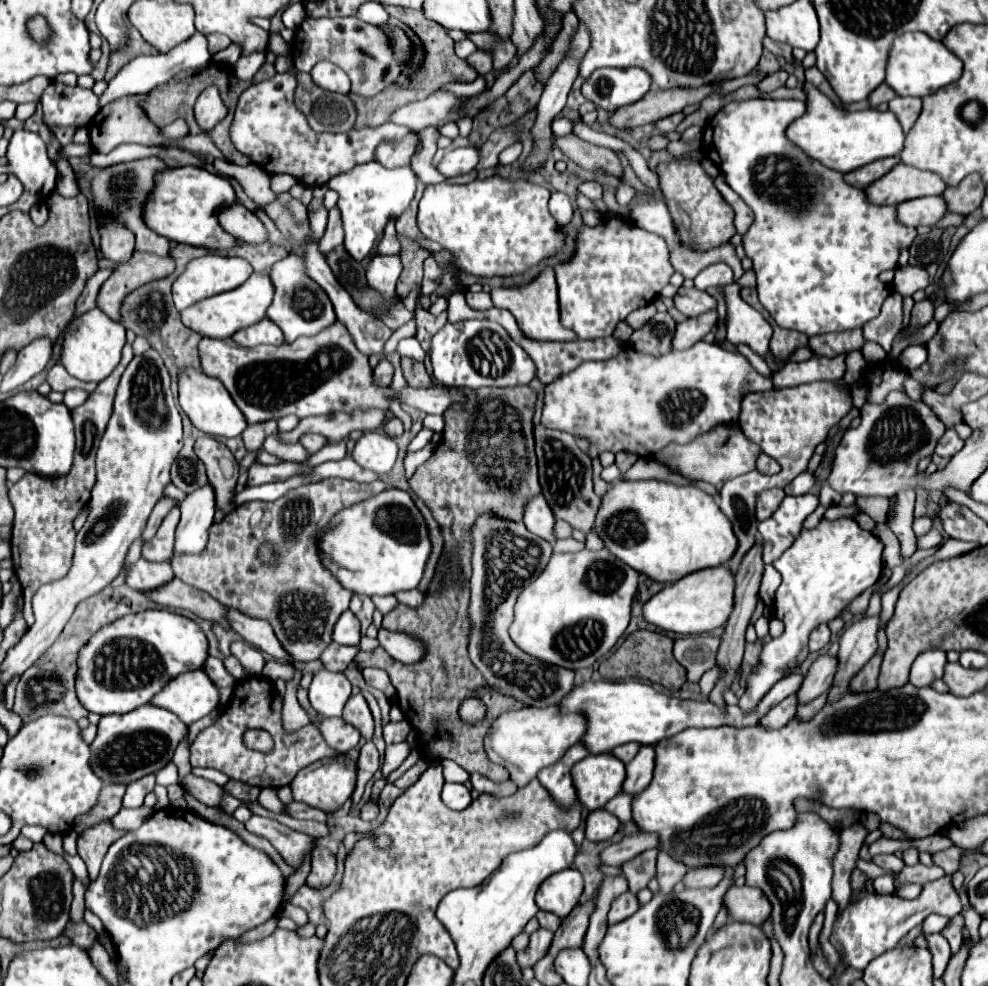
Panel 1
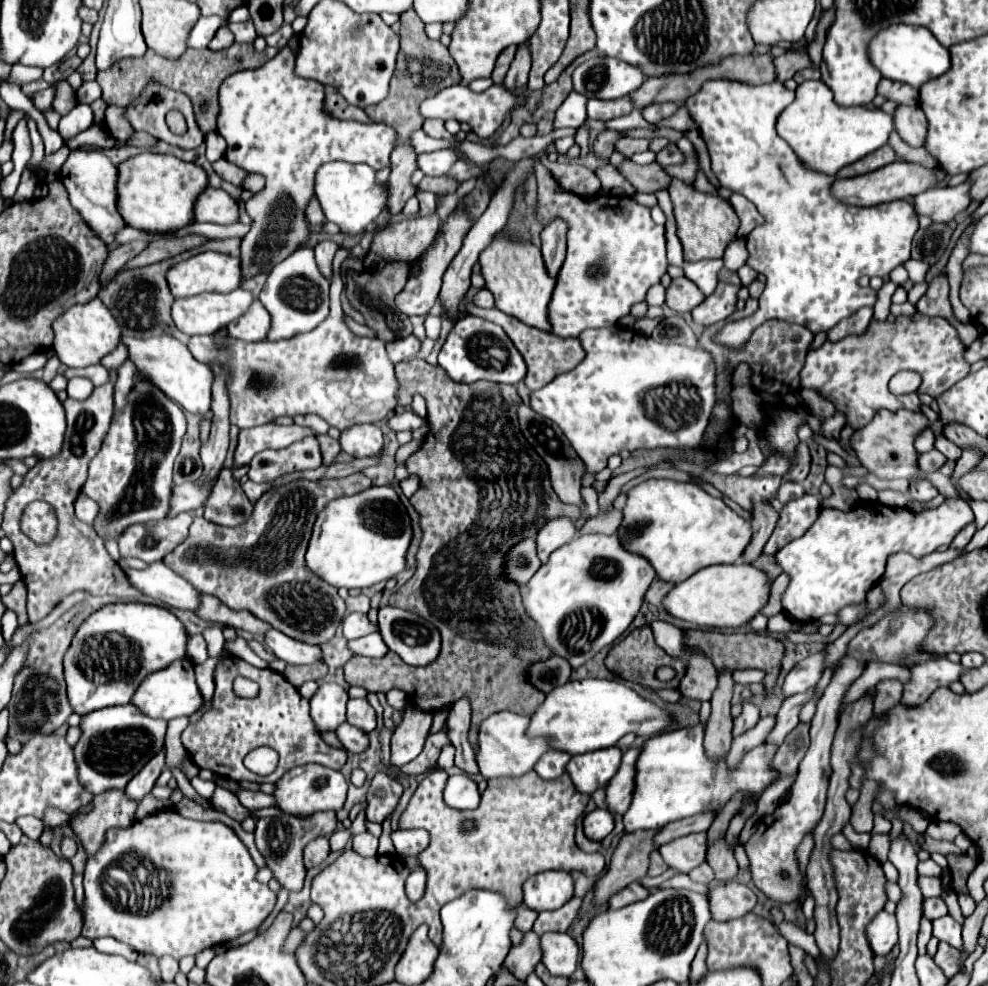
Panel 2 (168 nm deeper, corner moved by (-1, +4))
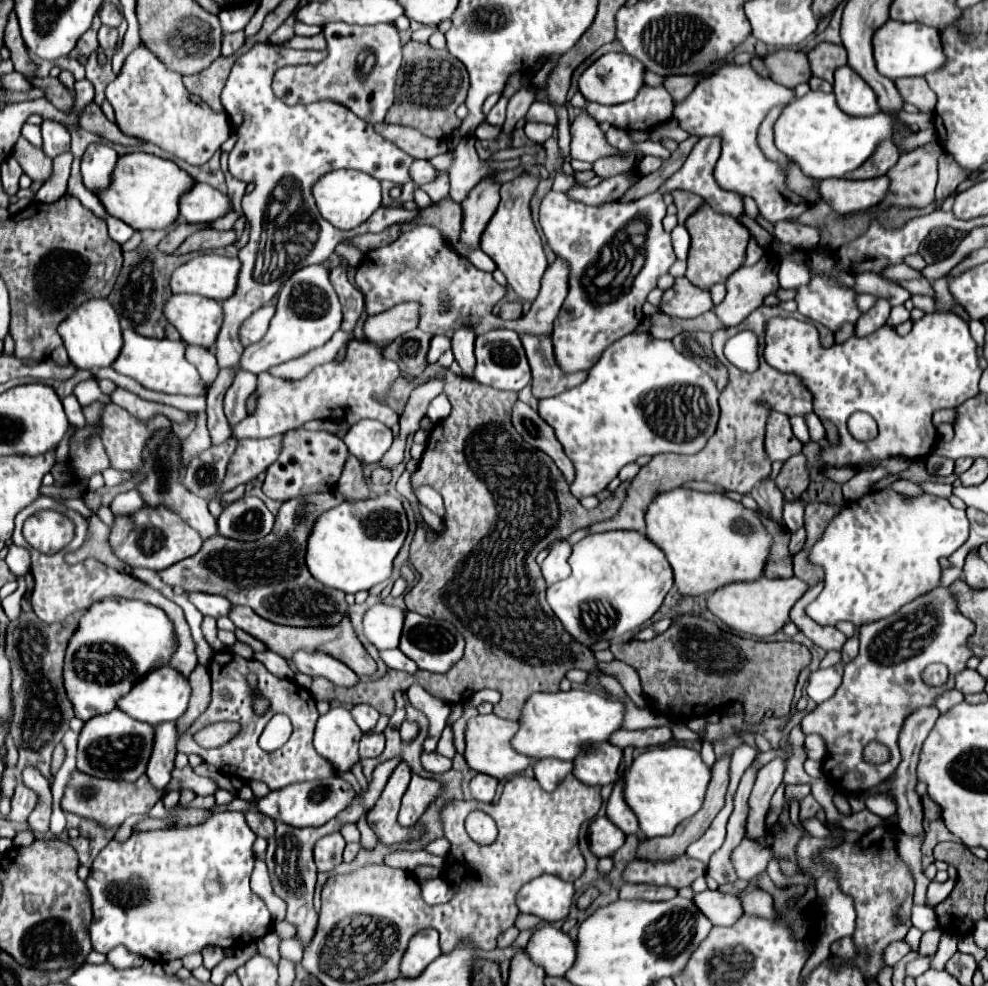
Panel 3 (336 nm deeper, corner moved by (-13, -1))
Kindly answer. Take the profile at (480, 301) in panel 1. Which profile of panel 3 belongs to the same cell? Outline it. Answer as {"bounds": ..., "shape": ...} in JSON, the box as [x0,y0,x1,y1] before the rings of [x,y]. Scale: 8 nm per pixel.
{"bounds":[499,303,521,319],"shape":[[[503,303],[499,309],[501,319],[519,319],[521,317],[521,303]]]}

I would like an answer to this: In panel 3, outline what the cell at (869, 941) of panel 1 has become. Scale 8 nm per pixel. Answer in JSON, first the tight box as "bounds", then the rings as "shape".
{"bounds":[885,939,911,967],"shape":[[[905,939],[893,941],[893,943],[885,949],[885,963],[887,963],[889,967],[893,967],[893,965],[895,965],[899,959],[903,959],[909,951],[911,951],[911,947],[909,947],[909,943],[907,943]]]}

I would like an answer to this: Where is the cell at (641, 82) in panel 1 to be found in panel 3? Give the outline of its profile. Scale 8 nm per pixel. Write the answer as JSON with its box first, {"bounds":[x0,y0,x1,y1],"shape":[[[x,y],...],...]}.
{"bounds":[579,53,645,105],"shape":[[[607,53],[599,57],[581,77],[579,77],[579,91],[587,101],[595,101],[601,105],[615,105],[625,103],[637,97],[639,89],[645,85],[645,69],[633,57],[625,53]]]}

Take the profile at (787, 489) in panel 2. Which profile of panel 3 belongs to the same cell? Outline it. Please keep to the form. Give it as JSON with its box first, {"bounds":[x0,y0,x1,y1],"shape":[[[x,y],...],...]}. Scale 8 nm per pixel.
{"bounds":[783,499,805,531],"shape":[[[797,499],[797,501],[787,501],[785,507],[783,507],[783,521],[785,521],[785,527],[789,531],[795,531],[803,525],[803,513],[805,513],[805,501]]]}

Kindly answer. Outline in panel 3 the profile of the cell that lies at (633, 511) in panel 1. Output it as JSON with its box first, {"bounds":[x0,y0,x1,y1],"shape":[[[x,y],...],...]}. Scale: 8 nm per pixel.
{"bounds":[645,487,771,595],"shape":[[[683,487],[659,493],[645,513],[645,523],[645,537],[665,553],[675,575],[675,585],[683,595],[707,595],[711,589],[727,585],[727,581],[753,581],[755,577],[763,575],[765,557],[771,547],[771,535],[765,531],[755,511],[745,509],[741,503],[731,501],[721,493],[701,493]]]}

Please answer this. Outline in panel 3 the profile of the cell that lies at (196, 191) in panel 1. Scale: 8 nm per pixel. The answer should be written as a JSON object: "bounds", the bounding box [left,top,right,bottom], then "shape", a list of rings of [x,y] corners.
{"bounds":[99,153,197,231],"shape":[[[131,153],[119,157],[115,177],[111,177],[111,189],[107,189],[107,193],[103,193],[99,199],[111,215],[119,217],[137,231],[167,229],[179,219],[181,195],[191,191],[195,183],[197,181],[187,171],[179,169],[173,161],[147,153]]]}

